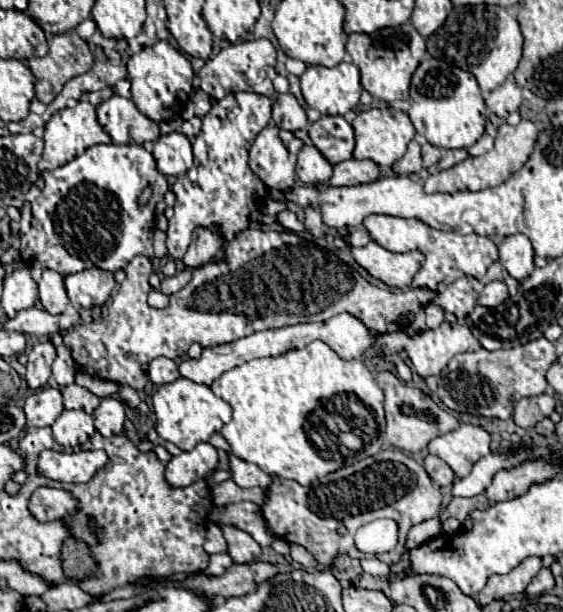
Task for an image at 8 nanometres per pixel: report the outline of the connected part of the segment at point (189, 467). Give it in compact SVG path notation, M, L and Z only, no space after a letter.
M199 443L195 449L171 457L165 469L165 479L171 487L187 487L193 483L193 473L199 479L205 479L215 469L217 469L217 449L211 443Z

